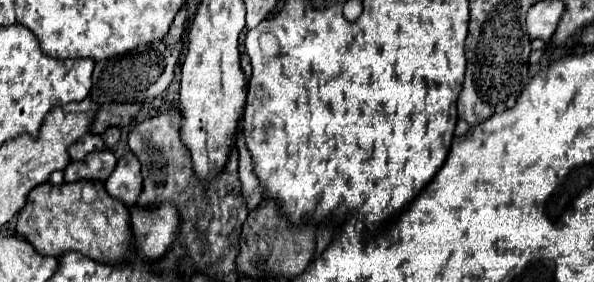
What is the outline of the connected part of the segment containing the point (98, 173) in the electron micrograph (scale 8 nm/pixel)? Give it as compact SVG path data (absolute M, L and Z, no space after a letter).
M102 148L88 154L82 162L70 162L68 168L64 170L64 180L66 182L78 182L78 180L104 182L114 170L114 166L116 166L116 156L108 148Z

